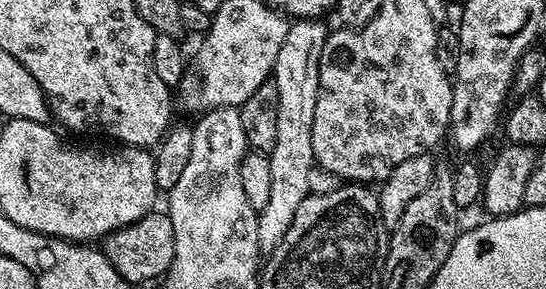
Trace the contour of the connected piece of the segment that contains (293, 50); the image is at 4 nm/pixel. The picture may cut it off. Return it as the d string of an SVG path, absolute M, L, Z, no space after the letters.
M300 19L292 22L287 28L287 36L281 45L281 53L277 53L277 61L273 78L277 85L277 145L269 152L270 192L269 201L265 209L258 211L259 228L257 239L259 250L264 256L271 255L277 245L281 245L281 237L289 233L289 225L293 225L293 217L297 209L301 209L301 201L311 194L308 184L309 171L316 167L313 153L313 113L317 109L317 89L319 88L319 62L321 49L325 49L325 41L329 34L329 27L319 19Z

